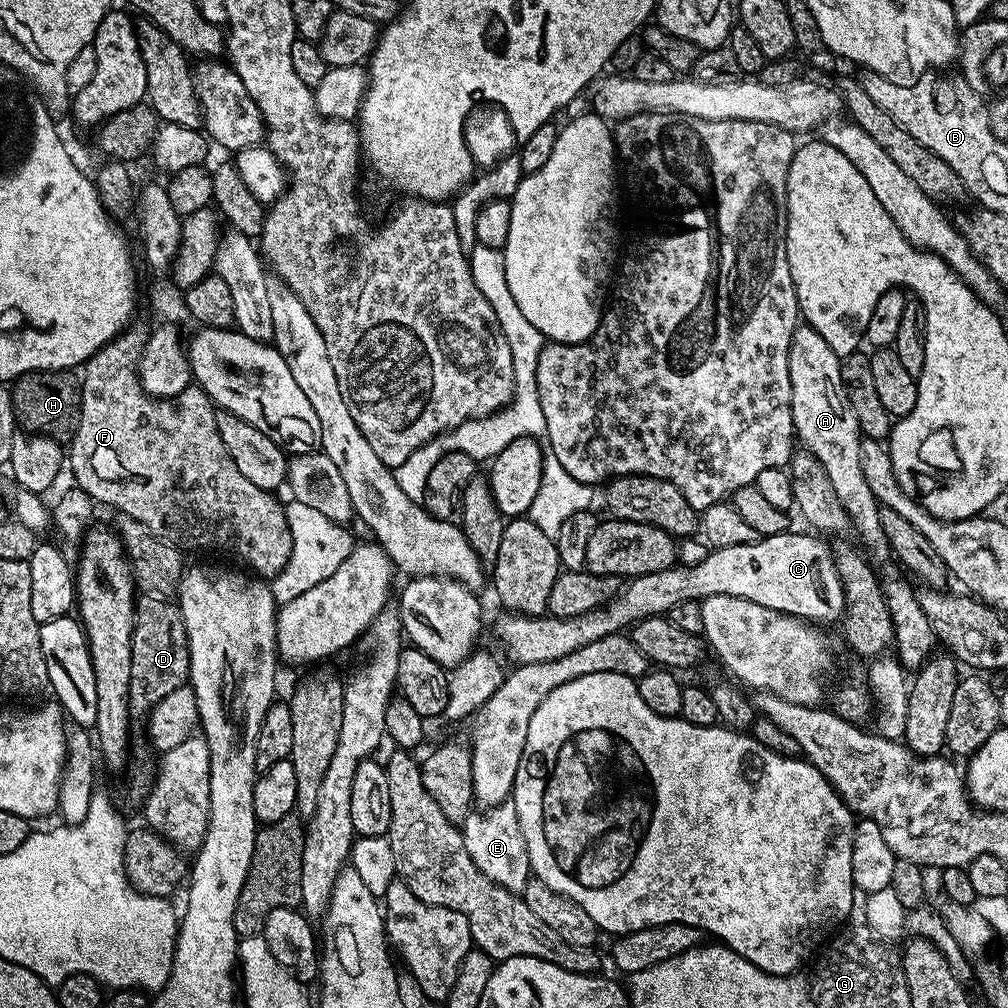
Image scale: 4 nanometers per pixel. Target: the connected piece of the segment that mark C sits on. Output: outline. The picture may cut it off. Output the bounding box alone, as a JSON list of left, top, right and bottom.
[496,530,844,666]

